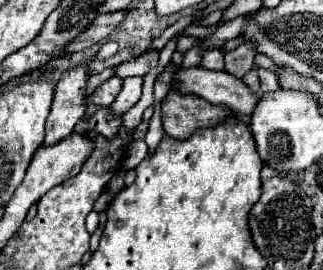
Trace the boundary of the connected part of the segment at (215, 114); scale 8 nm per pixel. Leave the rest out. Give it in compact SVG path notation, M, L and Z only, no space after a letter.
M179 89L169 91L161 103L163 131L173 139L187 139L199 127L215 127L227 115L235 115L223 105L207 103L195 95L185 95Z

